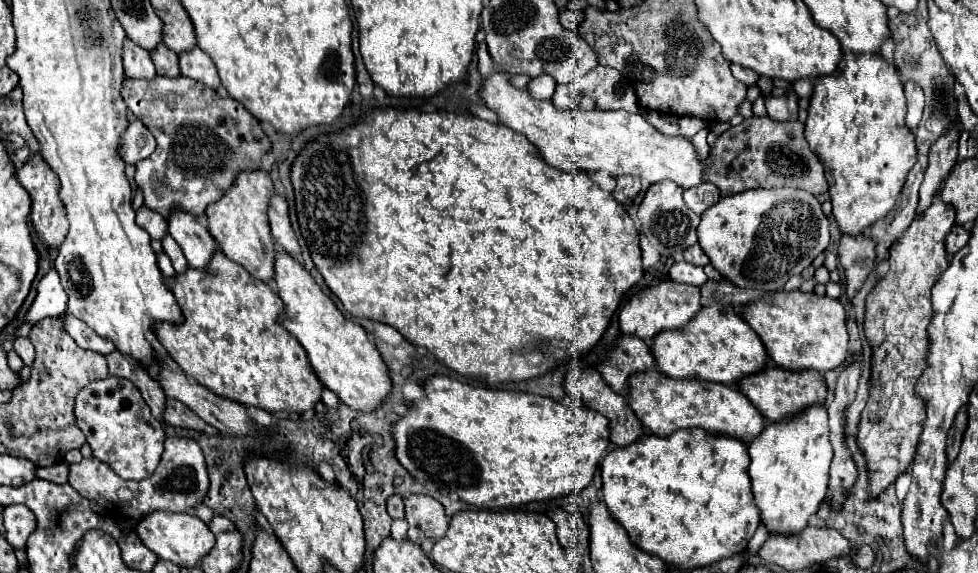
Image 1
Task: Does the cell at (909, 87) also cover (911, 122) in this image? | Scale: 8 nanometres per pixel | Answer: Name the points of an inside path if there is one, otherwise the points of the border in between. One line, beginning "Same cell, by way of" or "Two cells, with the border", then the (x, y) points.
Same cell, by way of (914, 105)

